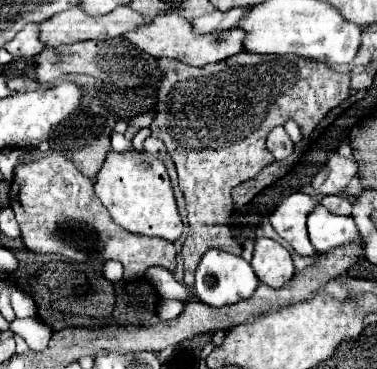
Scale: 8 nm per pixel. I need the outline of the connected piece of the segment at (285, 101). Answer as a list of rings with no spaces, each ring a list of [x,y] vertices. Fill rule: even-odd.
[[[241,52],[241,54],[235,54],[233,58],[227,58],[225,62],[219,62],[219,64],[213,64],[213,66],[203,66],[203,68],[195,68],[195,66],[189,66],[189,64],[183,64],[181,60],[175,60],[175,58],[159,58],[159,66],[161,66],[161,72],[165,72],[165,78],[161,80],[161,86],[159,86],[159,102],[157,102],[157,116],[151,124],[151,136],[155,138],[161,138],[165,144],[167,144],[167,150],[175,162],[175,166],[179,168],[179,186],[183,190],[183,196],[185,196],[185,202],[187,202],[187,218],[189,218],[189,234],[183,242],[183,248],[181,248],[181,258],[183,258],[183,282],[185,286],[193,286],[193,270],[197,268],[197,262],[201,260],[201,254],[209,248],[209,246],[217,246],[225,252],[231,252],[231,254],[241,254],[241,244],[235,240],[233,236],[233,224],[231,224],[231,218],[233,218],[233,188],[239,186],[241,182],[257,176],[267,164],[271,164],[271,152],[265,148],[265,138],[267,134],[275,128],[275,126],[281,126],[285,124],[287,120],[295,120],[303,132],[303,136],[307,138],[315,126],[327,116],[329,110],[333,110],[335,106],[339,106],[347,96],[349,96],[349,74],[339,74],[335,70],[331,70],[329,66],[325,66],[323,62],[309,62],[305,58],[293,58],[293,56],[273,56],[273,54],[249,54],[249,52]]]

